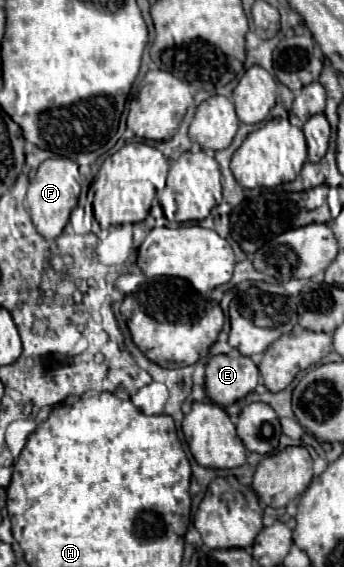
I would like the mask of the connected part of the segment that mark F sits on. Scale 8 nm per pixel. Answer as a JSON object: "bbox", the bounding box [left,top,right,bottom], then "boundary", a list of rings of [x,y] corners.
{"bbox":[27,157,79,241],"boundary":[[[57,157],[57,159],[47,159],[39,165],[39,169],[35,171],[35,177],[29,181],[29,191],[27,191],[27,203],[29,203],[29,211],[31,211],[31,219],[33,225],[37,227],[37,231],[47,239],[47,241],[55,241],[65,223],[69,221],[71,209],[77,205],[79,199],[79,171],[77,171],[77,163],[67,159],[67,157]]]}

